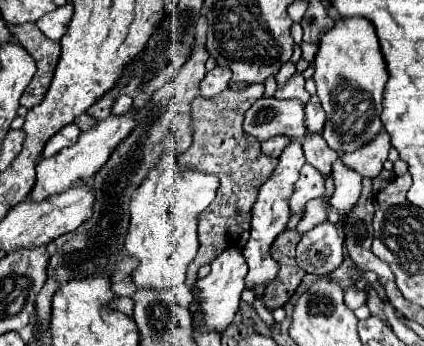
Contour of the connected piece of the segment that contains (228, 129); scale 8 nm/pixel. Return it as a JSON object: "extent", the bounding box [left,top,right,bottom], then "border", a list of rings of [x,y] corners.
{"extent":[181,84,277,293],"border":[[[251,84],[239,92],[225,90],[219,96],[211,96],[211,98],[197,96],[191,102],[193,144],[181,156],[181,164],[217,174],[221,182],[217,190],[217,198],[199,216],[199,252],[187,268],[187,284],[191,286],[194,293],[197,270],[203,264],[211,264],[225,248],[237,246],[241,234],[251,228],[251,210],[257,200],[257,192],[261,184],[265,184],[265,180],[271,176],[273,168],[277,166],[277,158],[265,156],[261,152],[261,142],[243,130],[245,112],[249,110],[251,104],[263,98],[263,92],[265,92],[263,84]]]}

